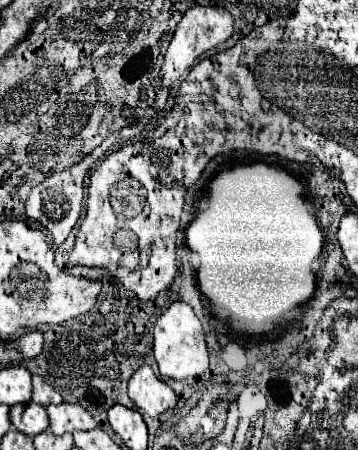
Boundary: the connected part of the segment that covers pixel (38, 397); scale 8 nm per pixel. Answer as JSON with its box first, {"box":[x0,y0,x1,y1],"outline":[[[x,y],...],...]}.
{"box":[32,376,62,406],"outline":[[[32,376],[32,402],[42,406],[60,404],[62,396],[54,388],[50,388],[40,376]]]}

